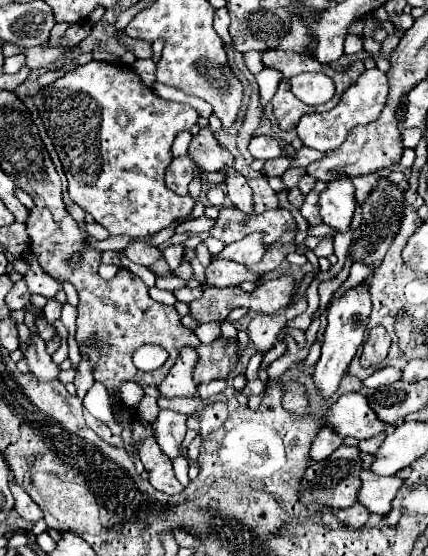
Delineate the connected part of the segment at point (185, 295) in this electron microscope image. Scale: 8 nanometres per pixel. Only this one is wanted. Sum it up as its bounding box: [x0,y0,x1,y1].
[173,287,201,303]

